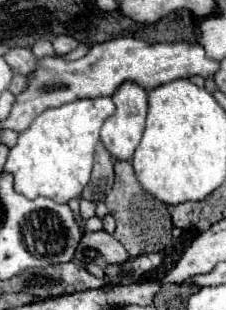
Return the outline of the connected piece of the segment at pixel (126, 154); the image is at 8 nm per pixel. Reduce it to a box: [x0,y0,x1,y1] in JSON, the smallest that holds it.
[101,83,147,161]

